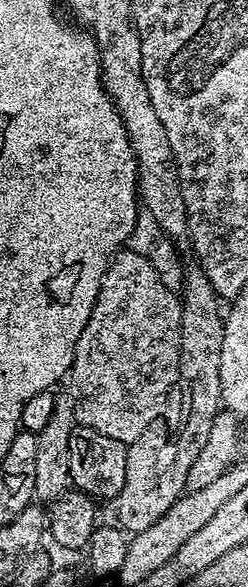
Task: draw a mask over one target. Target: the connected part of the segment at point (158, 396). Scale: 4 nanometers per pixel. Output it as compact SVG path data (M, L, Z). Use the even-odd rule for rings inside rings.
M122 250L115 255L106 267L106 273L102 279L102 285L98 291L96 302L92 306L92 314L88 318L88 324L84 326L84 332L80 334L80 342L76 342L76 354L72 358L72 366L68 373L68 384L74 387L72 391L73 399L76 401L74 409L75 421L83 428L95 428L100 434L104 434L108 438L116 438L116 442L129 446L132 442L136 442L136 438L140 438L140 434L147 430L153 420L163 415L166 403L170 400L174 388L179 387L178 379L178 363L180 362L180 334L182 333L182 301L172 289L166 288L164 282L161 281L160 274L150 265L149 261L143 256L129 250Z

